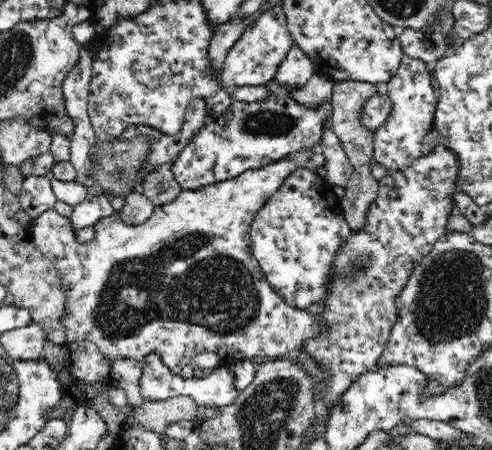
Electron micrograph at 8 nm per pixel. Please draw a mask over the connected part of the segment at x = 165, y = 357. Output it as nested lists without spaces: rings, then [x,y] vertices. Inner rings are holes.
[[[304,148],[303,151],[296,152],[287,159],[278,160],[275,164],[264,166],[260,169],[248,169],[247,172],[241,173],[232,179],[221,181],[212,185],[207,185],[192,191],[181,191],[178,197],[163,206],[155,206],[154,213],[144,222],[138,225],[126,224],[122,221],[119,214],[114,211],[110,217],[102,218],[94,225],[95,236],[91,242],[80,244],[74,235],[74,228],[68,217],[60,215],[54,209],[44,210],[38,217],[33,218],[32,232],[33,243],[40,252],[51,261],[56,267],[61,280],[61,286],[65,292],[65,315],[61,318],[61,324],[65,325],[67,343],[87,341],[92,342],[99,347],[104,354],[104,359],[108,360],[108,366],[116,360],[130,359],[139,360],[142,356],[157,353],[163,364],[170,368],[172,373],[179,375],[185,365],[192,363],[193,359],[202,352],[214,352],[218,355],[220,365],[230,366],[238,360],[250,359],[260,361],[266,359],[279,359],[284,353],[300,349],[304,339],[313,337],[318,332],[321,320],[317,315],[307,313],[305,309],[293,308],[288,302],[284,301],[280,295],[268,284],[264,273],[253,257],[251,251],[251,233],[250,227],[258,209],[276,193],[284,179],[292,171],[306,167],[306,161],[312,159],[316,149]]]

